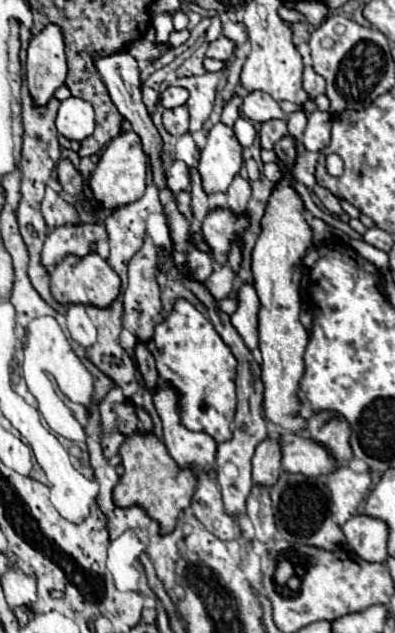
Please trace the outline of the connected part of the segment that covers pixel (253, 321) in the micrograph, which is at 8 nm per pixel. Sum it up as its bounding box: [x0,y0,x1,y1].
[230,282,260,350]

